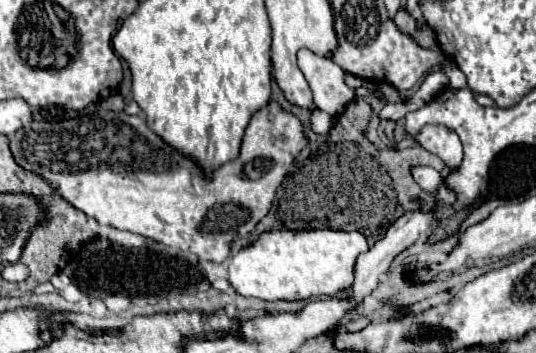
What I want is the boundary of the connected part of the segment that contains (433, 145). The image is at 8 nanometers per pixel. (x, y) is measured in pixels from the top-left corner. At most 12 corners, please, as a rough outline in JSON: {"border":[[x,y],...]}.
{"border":[[426,126],[416,142],[456,168],[460,138],[444,126]]}

